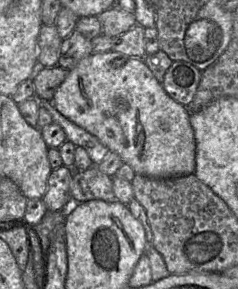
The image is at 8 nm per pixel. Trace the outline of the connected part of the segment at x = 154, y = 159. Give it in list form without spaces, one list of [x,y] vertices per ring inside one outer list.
[[[121,52],[92,53],[82,59],[60,84],[52,104],[66,118],[94,135],[109,151],[117,153],[136,174],[151,178],[173,178],[194,174],[196,141],[188,107],[173,100],[141,57]]]

